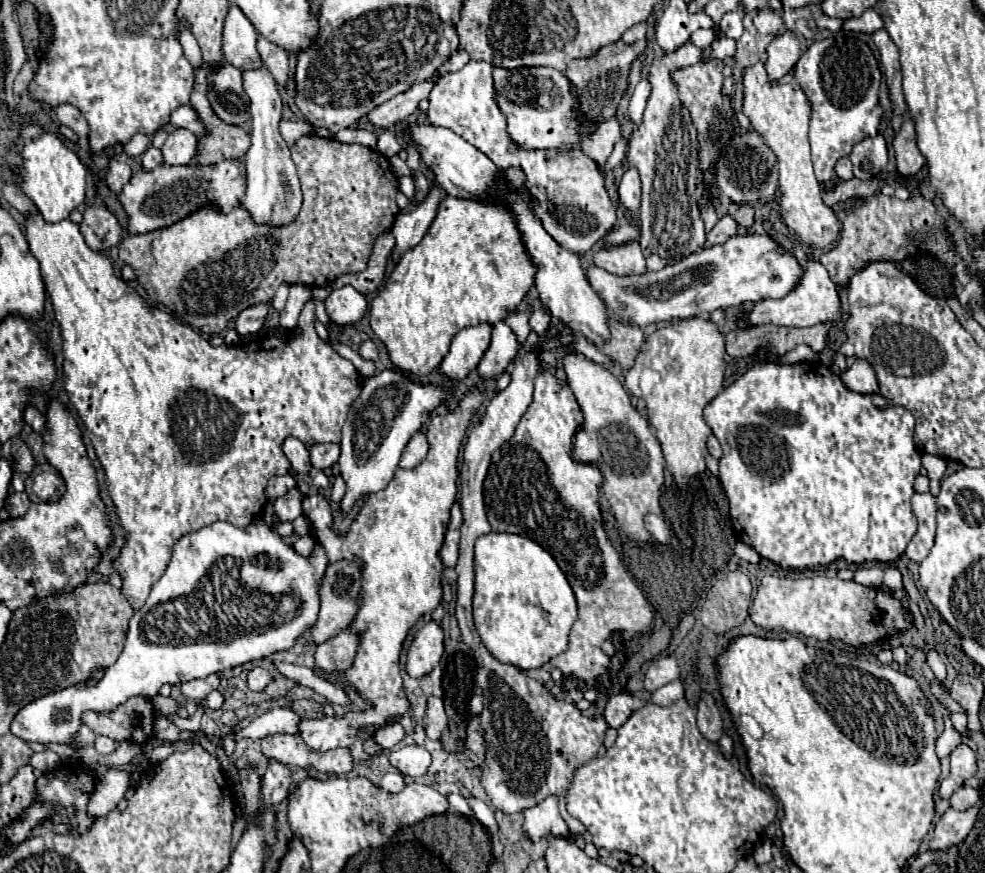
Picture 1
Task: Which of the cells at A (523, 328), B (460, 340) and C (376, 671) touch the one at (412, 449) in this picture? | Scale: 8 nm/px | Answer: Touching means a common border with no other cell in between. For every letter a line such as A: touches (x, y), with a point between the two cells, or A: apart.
A: apart
B: apart
C: touches (422, 459)

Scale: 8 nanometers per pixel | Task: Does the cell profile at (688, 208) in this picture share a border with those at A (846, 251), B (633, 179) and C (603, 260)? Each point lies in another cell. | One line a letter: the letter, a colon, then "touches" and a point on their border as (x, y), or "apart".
A: apart
B: touches (640, 184)
C: touches (643, 255)

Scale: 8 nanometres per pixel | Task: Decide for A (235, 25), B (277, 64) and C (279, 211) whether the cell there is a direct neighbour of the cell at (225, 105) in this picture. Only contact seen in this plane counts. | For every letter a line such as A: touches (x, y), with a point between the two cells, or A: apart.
A: touches (232, 65)
B: apart
C: touches (246, 96)

